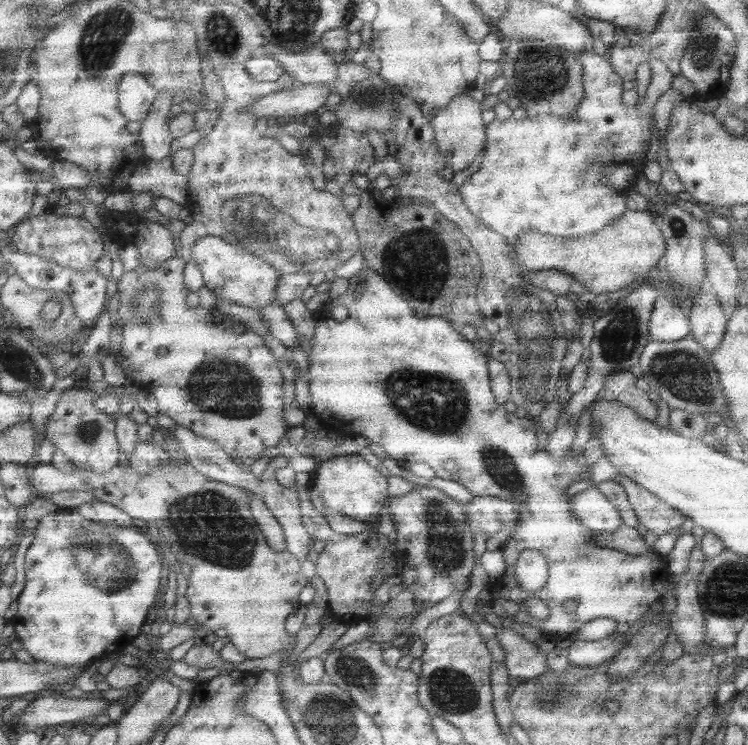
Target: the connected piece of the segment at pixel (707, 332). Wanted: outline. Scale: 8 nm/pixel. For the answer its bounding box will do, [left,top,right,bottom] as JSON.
[688,290,728,354]

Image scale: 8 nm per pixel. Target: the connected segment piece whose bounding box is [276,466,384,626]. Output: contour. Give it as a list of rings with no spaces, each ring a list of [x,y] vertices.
[[[290,466],[280,469],[280,472],[276,473],[276,478],[282,486],[296,489],[300,493],[304,508],[303,520],[307,530],[314,538],[314,542],[316,540],[324,542],[324,550],[316,563],[316,571],[318,578],[325,584],[327,590],[329,613],[342,626],[350,626],[367,620],[368,614],[370,612],[372,614],[370,601],[374,593],[370,583],[374,578],[375,568],[382,562],[382,554],[384,554],[377,539],[377,532],[364,531],[356,536],[346,536],[331,530],[325,516],[320,514],[312,502],[309,485],[300,486],[296,476],[298,476],[298,472]]]

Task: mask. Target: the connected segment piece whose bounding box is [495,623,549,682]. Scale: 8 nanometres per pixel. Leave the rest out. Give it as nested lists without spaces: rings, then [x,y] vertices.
[[[513,623],[498,629],[495,637],[504,650],[504,661],[512,678],[529,681],[549,670],[547,654],[538,649],[535,642],[517,633]]]

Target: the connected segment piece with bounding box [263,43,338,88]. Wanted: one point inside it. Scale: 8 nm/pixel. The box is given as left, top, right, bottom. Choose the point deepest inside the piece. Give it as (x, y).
(315, 66)

